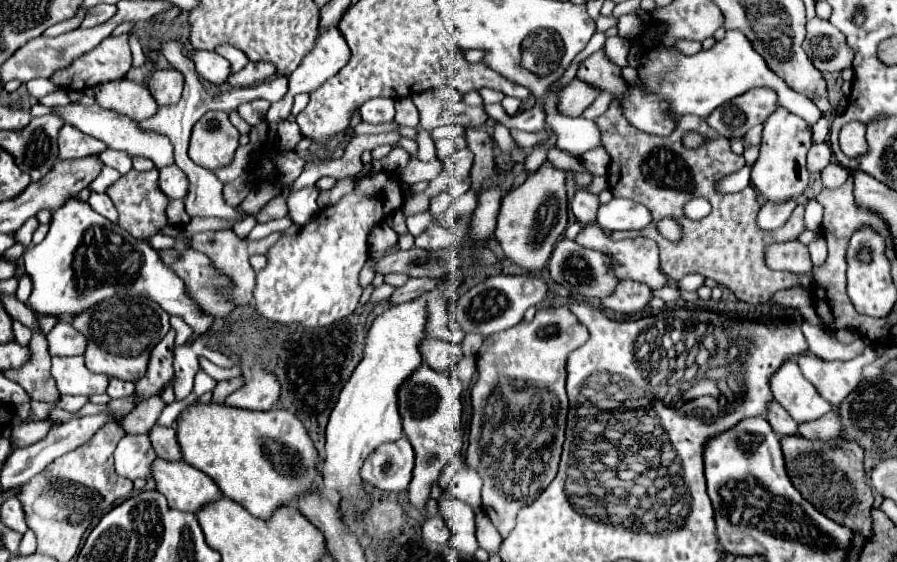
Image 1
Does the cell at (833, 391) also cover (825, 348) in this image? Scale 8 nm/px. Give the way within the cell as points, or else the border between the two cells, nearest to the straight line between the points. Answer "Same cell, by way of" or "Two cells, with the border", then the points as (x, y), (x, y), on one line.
Two cells, with the border (808, 353), (826, 361), (847, 361), (861, 355), (868, 343)

